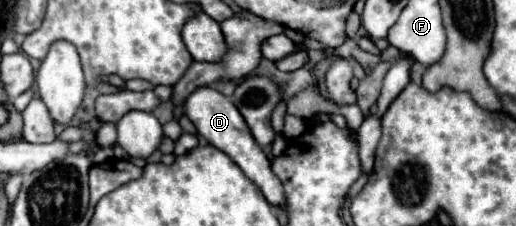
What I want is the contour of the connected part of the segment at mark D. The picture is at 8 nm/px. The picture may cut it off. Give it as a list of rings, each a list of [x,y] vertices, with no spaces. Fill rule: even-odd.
[[[198,87],[196,91],[192,91],[186,99],[186,115],[188,119],[194,123],[194,127],[198,129],[198,133],[216,149],[224,151],[242,171],[244,175],[262,191],[262,195],[266,197],[266,201],[270,205],[280,205],[286,207],[286,197],[284,197],[284,189],[280,179],[272,173],[270,169],[270,161],[264,155],[264,151],[258,147],[258,143],[254,141],[254,137],[250,135],[250,129],[246,125],[246,121],[242,119],[240,111],[234,107],[234,103],[224,97],[222,93],[218,93],[212,87]]]

